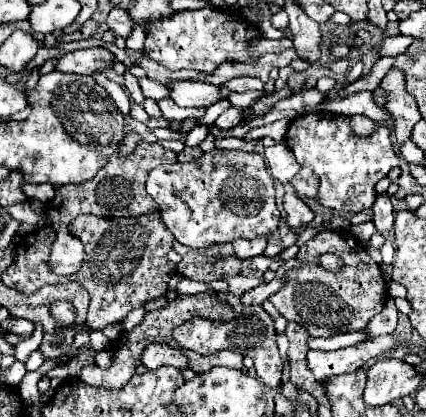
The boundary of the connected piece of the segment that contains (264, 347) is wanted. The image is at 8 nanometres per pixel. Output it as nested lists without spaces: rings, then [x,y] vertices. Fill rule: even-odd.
[[[262,305],[246,307],[236,319],[232,319],[228,323],[216,323],[216,321],[196,317],[196,319],[184,323],[182,327],[176,327],[174,339],[182,347],[192,349],[192,351],[202,353],[202,355],[212,355],[212,353],[222,351],[222,349],[230,349],[230,351],[238,351],[242,355],[248,355],[248,357],[252,357],[254,367],[256,367],[256,375],[264,385],[268,385],[268,387],[280,385],[282,359],[280,359],[278,345],[276,345],[276,331],[272,325],[272,317],[262,309]]]

